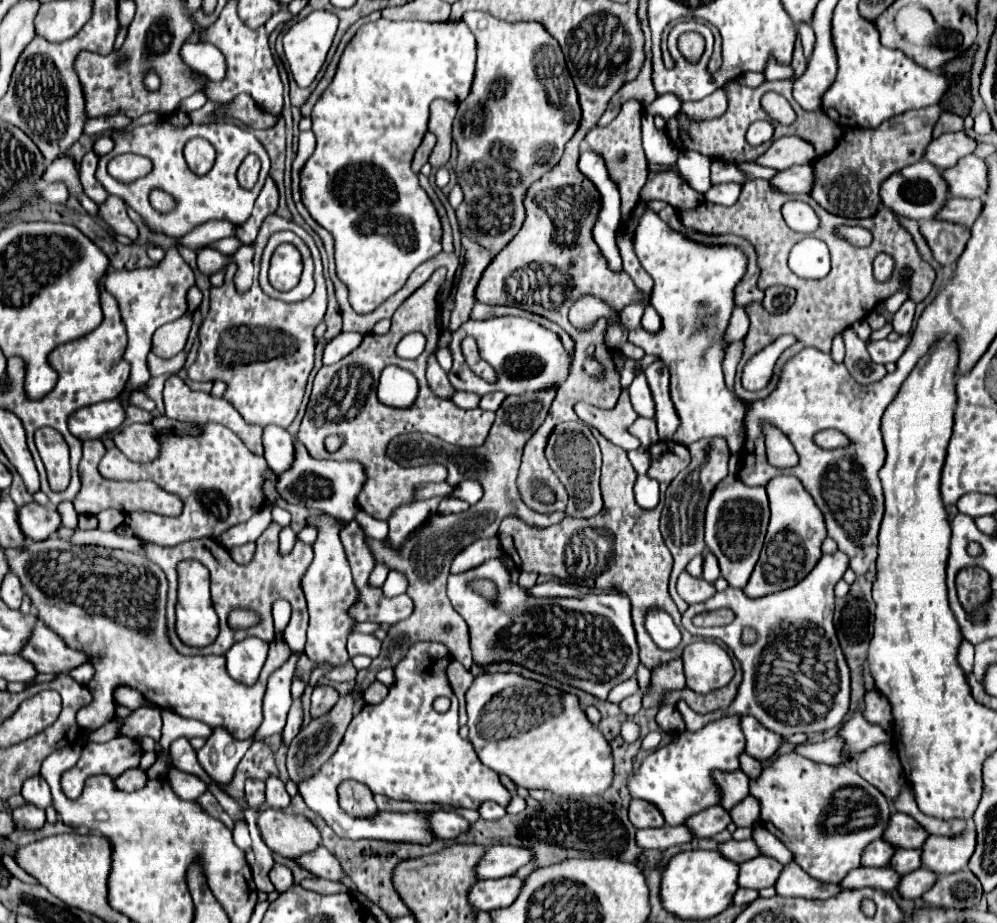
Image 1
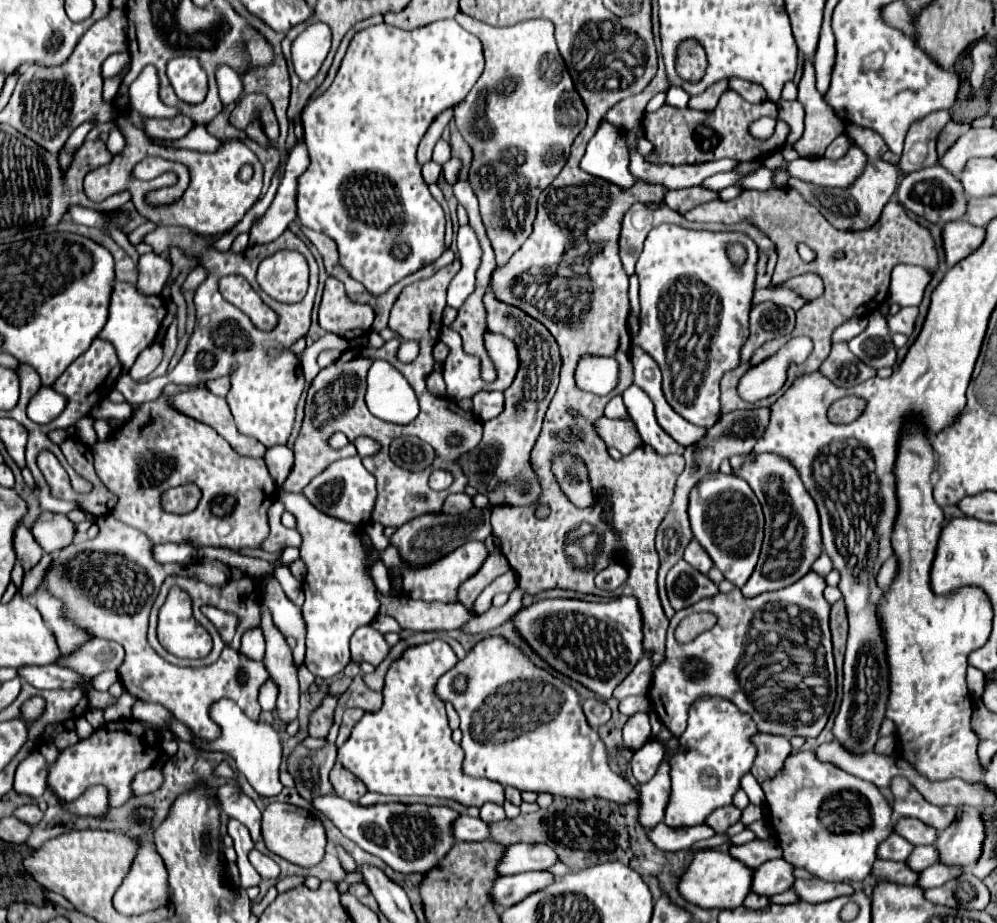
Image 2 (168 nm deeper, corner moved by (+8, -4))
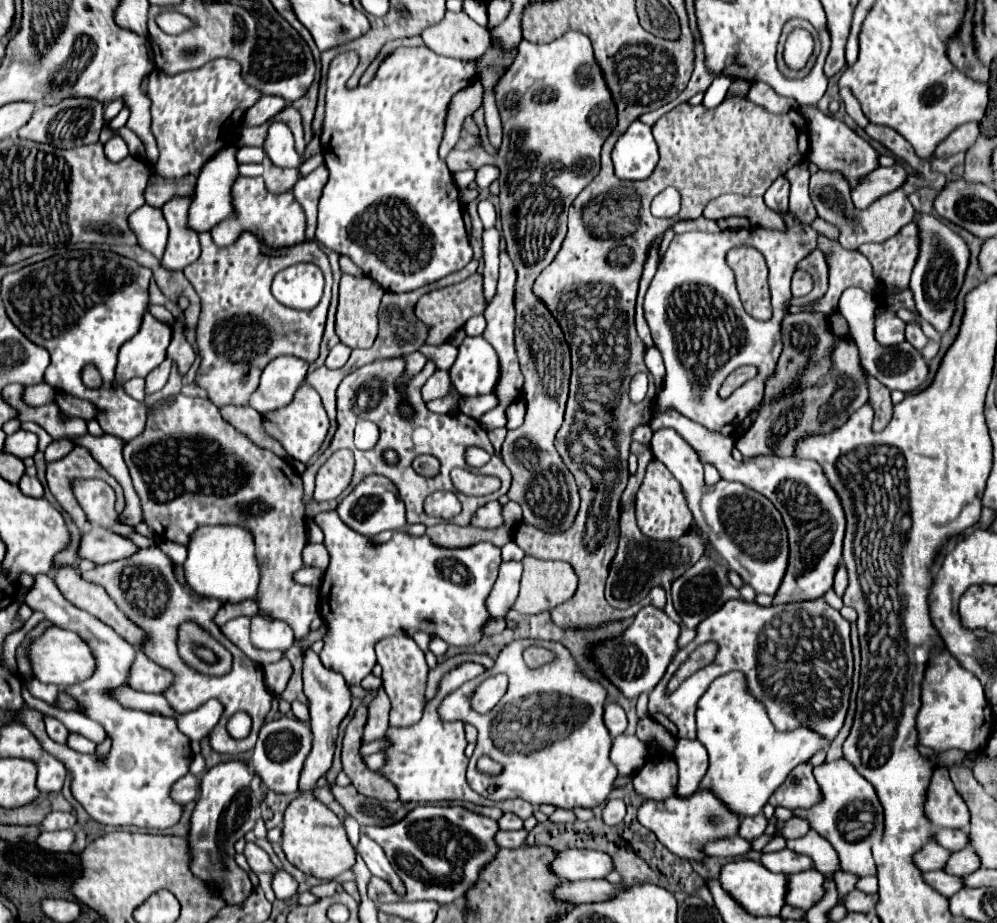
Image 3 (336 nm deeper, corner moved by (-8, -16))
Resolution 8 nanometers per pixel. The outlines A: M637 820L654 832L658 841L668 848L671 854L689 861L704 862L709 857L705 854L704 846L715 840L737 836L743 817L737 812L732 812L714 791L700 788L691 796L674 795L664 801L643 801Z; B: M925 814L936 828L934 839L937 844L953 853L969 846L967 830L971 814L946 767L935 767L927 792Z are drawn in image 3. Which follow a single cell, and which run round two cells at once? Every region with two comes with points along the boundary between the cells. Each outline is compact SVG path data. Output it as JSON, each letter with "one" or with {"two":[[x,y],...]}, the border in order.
{"A":"one","B":{"two":[[936,829],[948,827],[966,831]]}}

